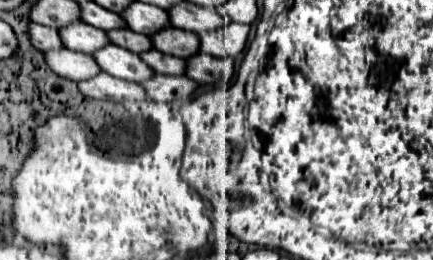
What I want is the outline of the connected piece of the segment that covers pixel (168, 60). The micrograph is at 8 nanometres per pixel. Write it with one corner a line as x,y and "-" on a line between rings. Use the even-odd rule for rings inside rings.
147,50
143,54
139,54
139,58
153,70
159,74
173,74
179,76
185,72
185,62
183,58
175,58
169,54
163,54
159,50

